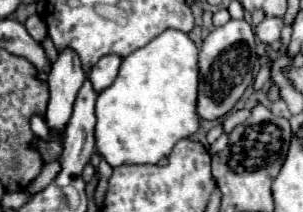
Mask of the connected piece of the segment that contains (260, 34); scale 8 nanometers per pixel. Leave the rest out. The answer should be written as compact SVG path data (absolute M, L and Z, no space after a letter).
M265 18L259 26L255 26L255 36L263 44L273 44L275 40L281 38L281 28L283 28L281 18Z

